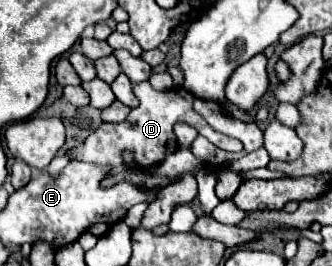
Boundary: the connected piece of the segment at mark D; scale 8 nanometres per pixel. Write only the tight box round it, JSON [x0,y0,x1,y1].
[71,81,243,171]

